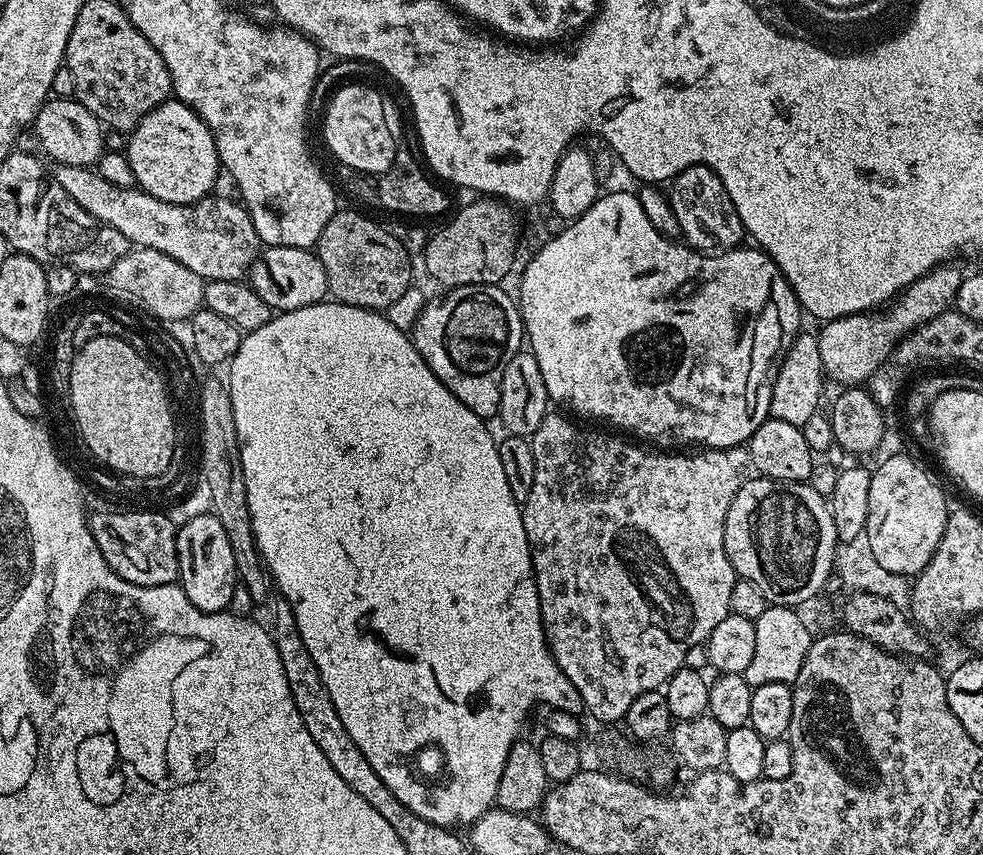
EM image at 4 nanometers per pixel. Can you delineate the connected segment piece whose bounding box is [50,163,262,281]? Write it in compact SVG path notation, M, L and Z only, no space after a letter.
M55 163L50 171L74 202L102 223L113 226L131 245L169 254L205 281L241 281L259 257L262 245L253 220L235 199L209 194L190 204L168 203L139 188L113 186L92 168Z

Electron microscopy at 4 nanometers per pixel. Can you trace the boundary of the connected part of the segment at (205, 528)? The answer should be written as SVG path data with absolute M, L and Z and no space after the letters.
M211 514L196 518L191 524L177 529L177 554L180 563L179 585L194 606L203 612L223 612L228 607L238 583L234 566L234 550L230 550L230 538L218 518Z

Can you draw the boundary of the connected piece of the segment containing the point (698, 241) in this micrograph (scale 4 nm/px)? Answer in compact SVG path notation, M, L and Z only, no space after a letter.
M695 164L692 168L682 170L671 181L668 200L680 223L683 239L697 252L728 252L745 243L746 233L742 218L738 218L738 210L734 210L734 202L726 186L722 186L718 174L714 174L712 168Z

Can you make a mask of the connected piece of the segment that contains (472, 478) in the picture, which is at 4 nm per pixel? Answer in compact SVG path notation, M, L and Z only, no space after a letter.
M321 302L321 303L318 303L318 304L311 304L311 305L310 305L310 306L302 306L302 307L301 307L301 308L299 308L299 309L298 309L298 310L290 310L290 311L289 311L289 312L281 312L281 313L279 313L279 314L276 314L276 315L273 315L273 318L272 318L272 320L271 320L271 321L270 321L270 322L266 322L266 326L261 326L261 327L260 327L260 328L259 328L259 329L258 329L258 330L254 330L254 331L253 331L253 332L249 332L249 333L247 333L247 335L245 335L245 336L244 336L244 337L243 337L243 339L241 339L241 342L240 342L240 345L239 345L239 346L238 346L238 350L237 350L237 351L236 351L236 353L234 353L234 355L233 355L233 356L232 356L232 359L231 359L231 361L230 361L230 363L229 363L229 364L228 364L228 365L227 365L227 368L226 368L226 371L228 371L228 376L227 376L227 375L226 375L226 383L227 383L227 386L228 386L228 393L229 393L229 394L230 394L230 402L231 402L231 403L232 403L232 405L233 405L233 406L234 406L234 426L235 426L235 427L236 427L236 429L237 429L237 430L238 430L238 446L239 446L239 447L240 447L240 457L241 457L241 458L242 458L242 474L243 474L243 475L244 475L244 477L245 477L245 478L246 478L246 502L247 502L247 503L248 503L248 505L249 505L249 506L250 506L250 518L251 518L251 519L252 519L252 533L253 533L253 534L254 534L254 538L255 538L255 539L256 539L256 548L257 548L257 550L259 550L259 551L260 551L260 559L261 559L261 560L263 560L263 562L264 562L264 567L265 567L265 569L266 569L266 571L267 571L267 573L268 573L268 575L269 575L269 577L271 577L271 579L272 579L272 580L273 580L273 581L274 581L274 588L275 588L275 591L276 591L276 592L277 592L277 593L279 593L279 595L282 595L282 596L284 596L284 597L285 597L285 598L286 598L286 601L287 601L287 602L290 602L290 607L291 607L291 609L292 609L292 611L293 611L293 614L294 614L294 618L296 618L296 619L297 619L297 626L298 626L298 631L299 631L299 633L300 633L300 634L301 634L301 636L302 636L302 640L303 640L303 641L304 641L304 642L305 642L305 644L306 644L306 648L307 648L307 650L310 650L310 655L311 655L311 657L312 657L312 658L314 658L314 665L316 665L316 666L318 666L318 673L319 673L319 674L321 674L321 678L322 678L322 682L324 682L324 683L325 683L325 686L326 686L326 694L330 694L330 699L331 699L331 701L332 701L332 702L334 702L334 709L336 709L336 710L338 710L338 715L339 715L339 717L340 717L340 718L342 718L342 723L343 723L343 725L344 725L344 726L346 726L346 731L347 731L347 733L349 733L349 734L350 734L350 737L352 737L352 738L353 738L353 740L354 740L354 742L356 742L356 743L357 743L357 746L358 746L358 750L360 750L360 751L361 751L361 752L362 752L362 754L364 754L364 755L365 755L365 758L366 758L366 760L367 760L367 762L370 762L370 766L372 766L372 767L373 767L373 768L374 768L374 773L375 773L375 774L378 774L378 777L379 777L379 778L380 778L380 779L381 779L381 780L382 780L382 782L384 782L384 783L385 783L385 784L386 784L386 786L388 786L388 787L389 787L389 788L390 788L390 790L392 790L392 791L393 791L393 792L394 792L394 797L395 797L395 798L398 798L398 801L400 801L400 802L402 802L402 805L404 805L404 806L406 806L406 807L408 807L408 808L409 808L409 809L410 809L410 810L412 810L412 811L413 811L413 812L414 812L414 814L416 814L416 815L417 815L417 816L418 816L418 817L420 817L420 818L424 818L424 819L426 819L426 821L427 821L427 822L430 822L430 823L436 823L436 824L437 824L437 825L438 825L438 826L440 826L440 827L444 827L444 828L449 828L449 829L453 829L453 830L456 830L456 829L459 829L459 827L458 827L458 826L459 826L459 824L464 824L464 826L471 826L471 825L472 825L472 824L473 824L473 823L474 823L474 822L475 822L475 821L476 821L476 820L477 820L477 819L478 819L478 818L482 818L482 814L486 814L486 813L487 813L487 812L488 812L488 810L489 810L489 808L491 808L491 807L493 807L493 805L495 805L495 802L496 802L496 795L497 795L497 794L498 794L498 778L502 778L502 766L506 766L506 754L510 754L510 746L514 746L514 745L515 745L515 744L516 744L516 742L517 742L517 740L519 740L519 739L521 739L521 736L522 736L522 733L523 733L523 732L520 732L520 731L522 731L522 730L523 730L523 728L524 728L524 719L526 719L526 718L527 718L527 716L528 716L528 711L530 711L530 710L531 710L531 708L532 708L532 707L534 707L534 706L535 706L535 704L536 704L536 702L538 702L538 703L540 703L540 704L549 704L549 705L548 705L548 706L547 706L547 707L548 707L548 708L549 708L549 709L552 709L552 710L559 710L559 711L561 711L561 712L574 712L574 713L577 713L577 714L580 714L580 713L583 713L583 712L584 712L584 703L583 703L583 702L582 702L582 694L578 694L578 690L577 690L577 689L576 689L576 687L575 687L575 686L574 686L574 682L570 682L570 678L566 678L566 677L565 677L565 676L563 676L563 674L562 674L562 670L561 670L561 669L560 669L560 667L558 667L558 665L556 665L556 659L555 659L555 658L554 658L554 657L553 657L553 656L552 656L552 651L551 651L551 650L549 650L549 649L548 649L548 640L547 640L547 638L546 638L546 637L545 637L545 636L544 636L544 623L543 623L543 622L542 622L542 614L541 614L541 613L540 613L540 599L539 599L539 598L538 598L538 590L537 590L537 589L536 589L536 575L534 575L534 574L533 574L533 573L532 573L532 551L531 551L531 550L530 550L530 546L529 546L529 545L528 545L528 539L527 539L527 538L526 538L526 530L525 530L525 529L524 529L524 514L523 514L523 511L522 511L522 504L521 504L521 501L518 501L518 500L516 500L516 499L515 499L515 498L514 498L514 494L510 494L510 485L508 485L508 484L507 484L507 482L506 482L506 473L504 473L504 472L503 472L503 471L502 471L502 461L500 461L500 459L499 459L499 458L498 458L498 450L497 450L497 449L496 449L496 446L497 446L497 443L498 443L498 440L497 440L497 437L495 437L495 438L494 438L494 437L492 437L492 436L491 436L491 434L490 434L490 433L488 433L488 428L487 428L487 426L486 426L486 425L484 425L484 424L487 424L487 423L485 423L485 421L484 421L484 420L483 420L483 419L481 419L481 417L479 417L479 416L475 416L475 415L474 415L474 414L473 414L473 412L472 412L472 411L471 411L471 410L469 410L469 408L467 408L467 406L465 406L465 405L464 405L464 403L462 403L462 402L461 402L461 401L460 401L460 400L459 400L459 398L457 398L457 397L456 397L456 396L455 396L455 395L454 395L454 394L453 394L453 393L452 393L452 391L450 391L450 389L448 389L448 388L447 388L447 386L446 386L446 385L445 385L445 384L444 384L444 383L443 383L443 382L441 382L441 380L440 380L440 379L439 379L439 378L437 378L437 376L436 376L436 375L435 375L435 374L434 374L434 370L430 370L430 366L429 366L429 365L428 365L428 364L427 364L427 363L426 363L426 361L425 361L425 360L424 360L424 359L423 359L423 358L422 358L422 354L418 354L418 350L417 350L417 349L416 349L416 346L415 346L415 344L413 344L413 342L412 342L412 337L411 337L411 335L409 335L409 333L408 333L408 332L407 332L407 331L405 331L405 332L403 332L403 330L402 330L402 329L400 329L400 328L399 328L399 326L398 326L398 325L396 325L396 324L395 324L395 322L394 322L394 321L392 321L392 320L387 320L387 318L386 318L386 317L387 317L387 315L384 315L384 314L381 314L381 313L378 313L378 312L372 312L372 311L371 311L371 310L370 310L370 309L369 309L369 308L359 308L359 307L358 307L358 306L350 306L350 305L349 305L349 304L342 304L342 303L339 303L339 302Z

